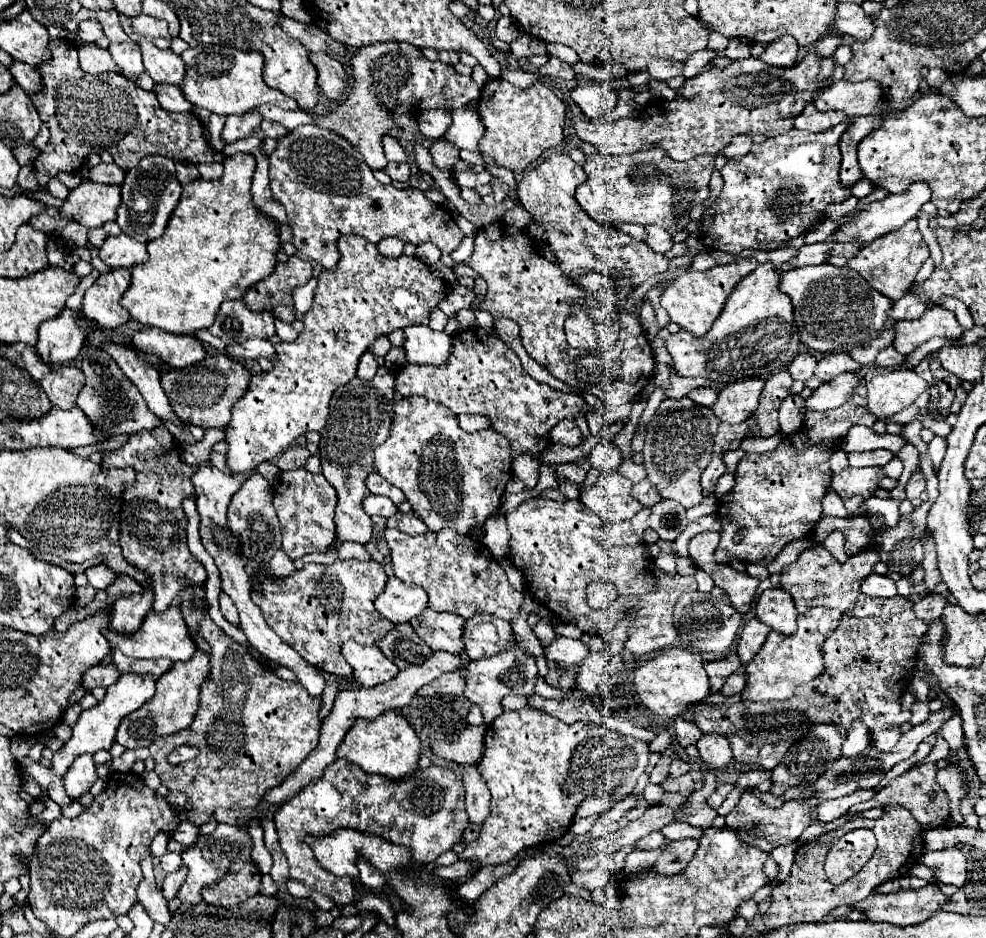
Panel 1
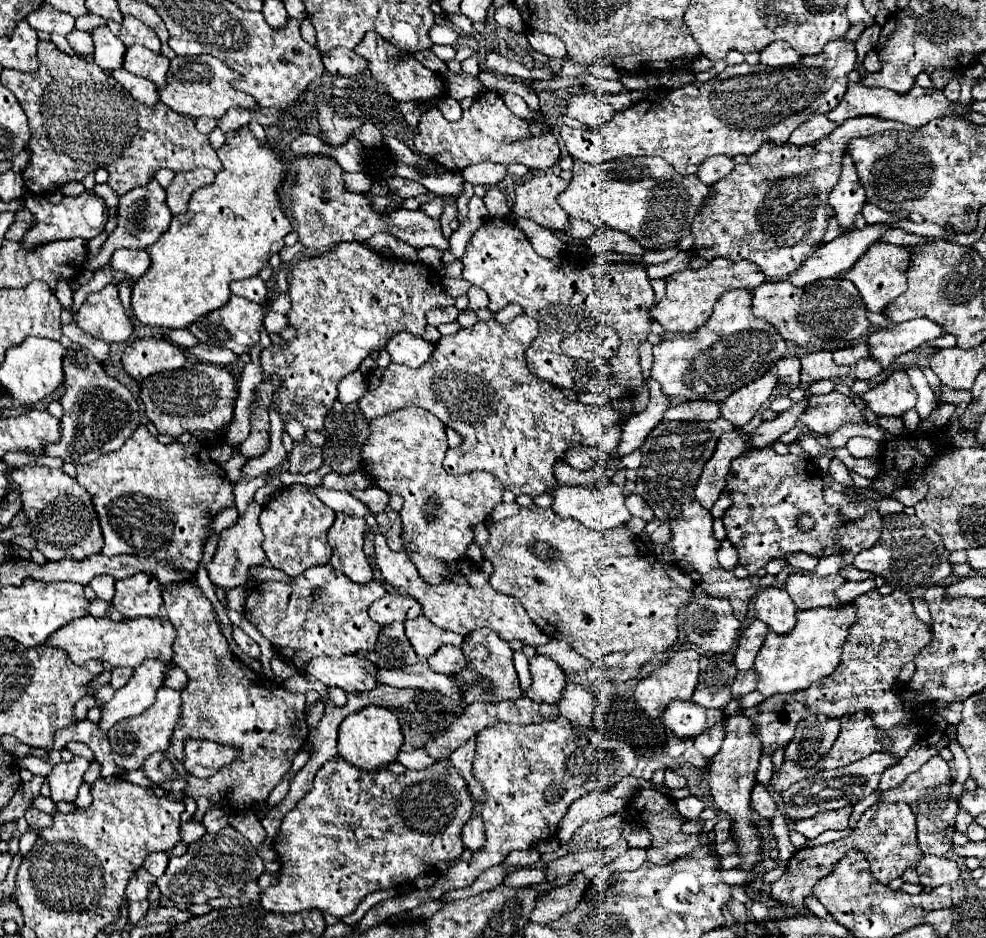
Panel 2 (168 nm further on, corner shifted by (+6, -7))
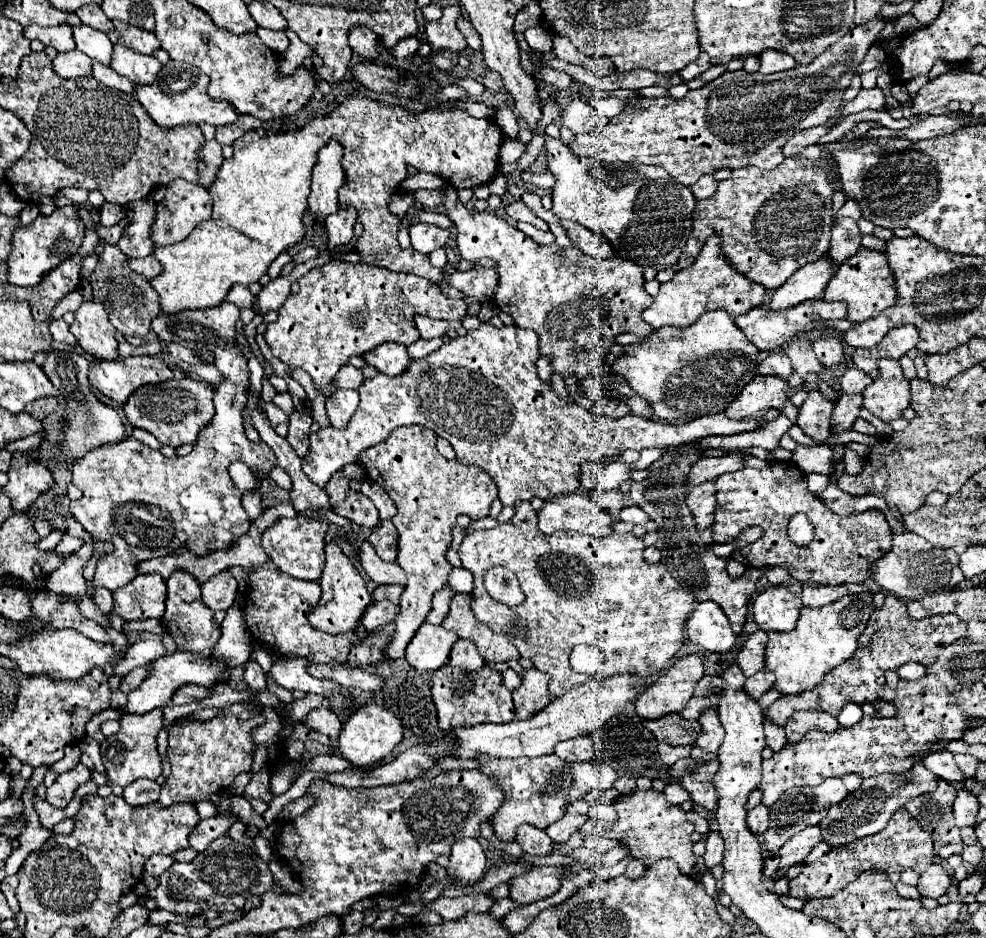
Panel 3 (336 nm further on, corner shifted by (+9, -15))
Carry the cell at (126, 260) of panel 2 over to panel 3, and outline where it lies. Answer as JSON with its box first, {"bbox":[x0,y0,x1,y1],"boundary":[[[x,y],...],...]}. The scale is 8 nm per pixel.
{"bbox":[129,254,163,278],"boundary":[[[151,254],[147,258],[137,258],[137,260],[129,260],[131,268],[137,272],[137,274],[143,274],[145,278],[155,278],[163,272],[163,266],[157,262],[157,258]]]}

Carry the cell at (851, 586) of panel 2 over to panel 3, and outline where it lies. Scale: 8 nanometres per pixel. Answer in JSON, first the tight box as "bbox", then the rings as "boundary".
{"bbox":[803,584,847,606],"boundary":[[[803,584],[803,604],[809,606],[825,606],[831,604],[833,600],[841,598],[847,594],[847,586],[831,586],[831,584]]]}

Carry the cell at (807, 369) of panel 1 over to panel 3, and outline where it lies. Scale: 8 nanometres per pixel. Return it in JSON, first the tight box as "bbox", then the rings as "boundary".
{"bbox":[757,354,793,378],"boundary":[[[769,354],[765,360],[761,360],[761,364],[757,366],[759,374],[773,374],[773,376],[781,376],[781,378],[789,378],[789,372],[793,372],[789,358],[785,354]]]}

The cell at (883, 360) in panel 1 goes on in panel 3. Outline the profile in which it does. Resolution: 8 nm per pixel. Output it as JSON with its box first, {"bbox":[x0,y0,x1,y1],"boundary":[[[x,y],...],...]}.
{"bbox":[841,368,873,394],"boundary":[[[847,368],[845,376],[841,376],[841,388],[847,394],[861,394],[873,380],[869,376],[865,376],[861,370],[857,368]]]}

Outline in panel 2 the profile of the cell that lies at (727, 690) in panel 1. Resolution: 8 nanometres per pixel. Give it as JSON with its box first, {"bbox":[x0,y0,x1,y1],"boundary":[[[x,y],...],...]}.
{"bbox":[732,670,756,696],"boundary":[[[748,670],[748,672],[738,672],[734,684],[732,684],[732,696],[744,696],[748,692],[752,692],[756,688],[756,672]]]}

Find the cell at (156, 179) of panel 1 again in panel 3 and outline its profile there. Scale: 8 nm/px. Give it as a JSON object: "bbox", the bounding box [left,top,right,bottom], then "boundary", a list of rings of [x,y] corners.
{"bbox":[119,198,155,258],"boundary":[[[151,198],[137,200],[137,204],[129,204],[127,218],[129,226],[119,240],[119,250],[129,258],[145,258],[153,254],[153,240],[149,236],[155,216],[155,202]]]}

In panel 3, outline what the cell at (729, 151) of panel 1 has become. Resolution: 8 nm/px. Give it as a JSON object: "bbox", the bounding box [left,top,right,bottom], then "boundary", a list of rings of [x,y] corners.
{"bbox":[691,176,717,200],"boundary":[[[701,176],[693,186],[691,186],[691,192],[697,200],[705,200],[709,198],[715,190],[717,190],[717,180],[713,180],[713,176]]]}

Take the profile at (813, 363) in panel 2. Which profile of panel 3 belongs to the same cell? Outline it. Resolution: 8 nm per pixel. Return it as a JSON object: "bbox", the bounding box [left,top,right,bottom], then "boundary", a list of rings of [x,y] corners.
{"bbox":[785,338,825,386],"boundary":[[[795,338],[793,342],[789,342],[789,346],[785,348],[785,354],[791,358],[791,364],[793,364],[793,374],[787,380],[789,386],[799,386],[807,374],[825,372],[825,366],[821,366],[821,362],[817,360],[813,346],[807,338]]]}

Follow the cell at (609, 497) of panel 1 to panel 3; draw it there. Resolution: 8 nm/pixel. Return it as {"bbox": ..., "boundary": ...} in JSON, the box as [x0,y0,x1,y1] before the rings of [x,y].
{"bbox":[537,494,613,538],"boundary":[[[563,494],[545,500],[537,512],[537,526],[543,534],[573,530],[599,538],[613,532],[613,518],[589,494]]]}

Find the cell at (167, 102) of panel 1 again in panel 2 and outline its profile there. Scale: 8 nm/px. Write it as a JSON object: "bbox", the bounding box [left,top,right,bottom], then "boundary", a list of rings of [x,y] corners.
{"bbox":[112,68,160,108],"boundary":[[[124,68],[112,72],[112,78],[118,80],[138,102],[154,108],[158,102],[160,102],[160,96],[158,96],[158,88],[150,82],[150,80],[144,80],[144,78],[138,78],[138,76],[132,76],[130,72],[126,72]]]}

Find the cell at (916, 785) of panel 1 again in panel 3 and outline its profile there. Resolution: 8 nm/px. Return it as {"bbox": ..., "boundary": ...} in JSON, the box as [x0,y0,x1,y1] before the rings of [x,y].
{"bbox":[905,780,963,858],"boundary":[[[941,780],[935,792],[929,792],[929,796],[921,796],[905,804],[905,808],[913,814],[913,818],[925,824],[923,828],[931,832],[933,848],[939,858],[949,858],[953,854],[963,852],[963,840],[959,828],[953,822],[951,810],[955,794],[957,790],[949,782]]]}

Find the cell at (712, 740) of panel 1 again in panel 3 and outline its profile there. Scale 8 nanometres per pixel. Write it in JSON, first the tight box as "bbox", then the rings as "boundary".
{"bbox":[697,710,723,752],"boundary":[[[707,710],[701,720],[701,734],[697,738],[697,746],[701,746],[703,750],[709,750],[709,752],[715,752],[719,746],[721,746],[721,740],[723,740],[723,728],[721,728],[721,722],[719,722],[719,716],[715,710]]]}

